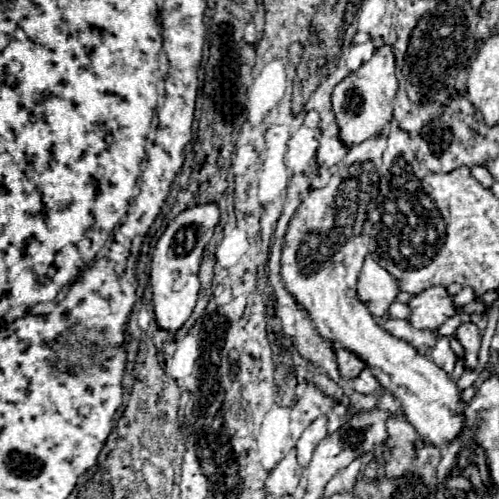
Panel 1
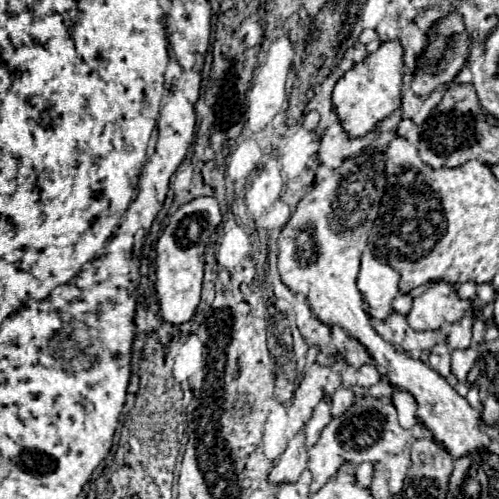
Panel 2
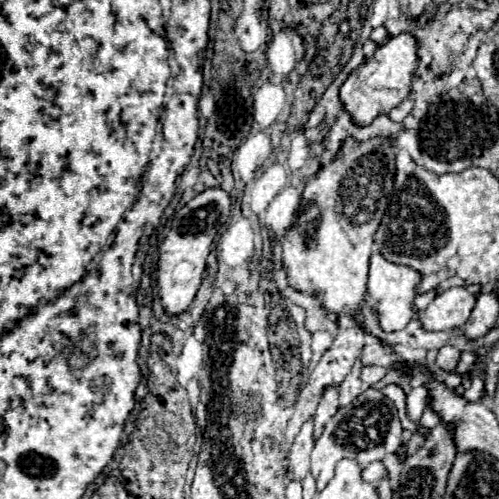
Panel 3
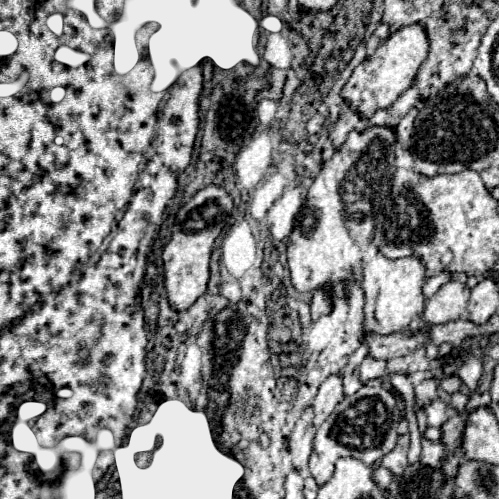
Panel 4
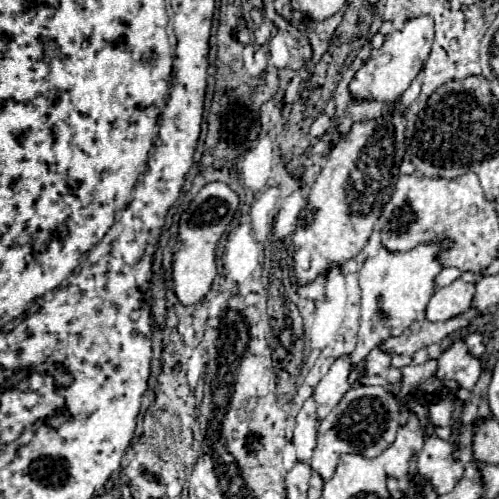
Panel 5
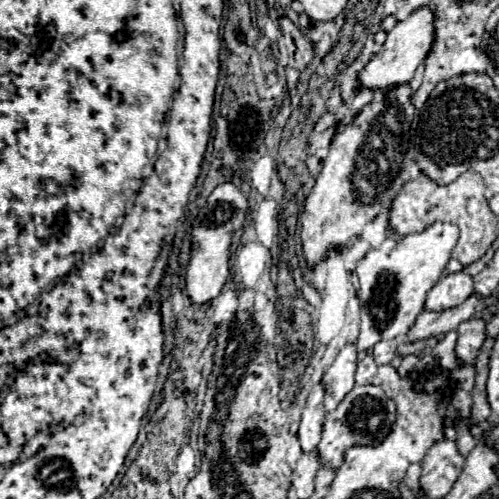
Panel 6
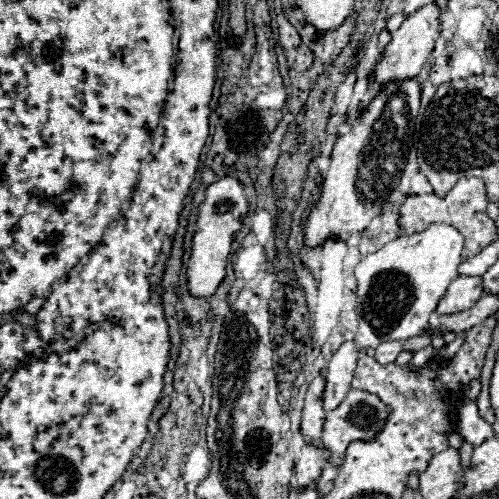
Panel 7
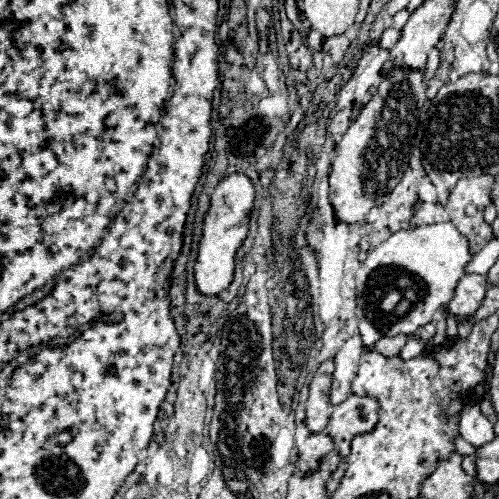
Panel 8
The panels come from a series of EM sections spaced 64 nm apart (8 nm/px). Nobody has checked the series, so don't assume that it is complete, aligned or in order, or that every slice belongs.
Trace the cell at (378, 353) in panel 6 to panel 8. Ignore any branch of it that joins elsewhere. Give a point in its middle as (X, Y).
(390, 347)

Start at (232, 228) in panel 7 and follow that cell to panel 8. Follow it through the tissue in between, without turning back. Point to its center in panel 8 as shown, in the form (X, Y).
(226, 225)

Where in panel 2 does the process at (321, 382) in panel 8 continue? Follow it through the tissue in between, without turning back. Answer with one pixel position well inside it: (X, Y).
(286, 470)

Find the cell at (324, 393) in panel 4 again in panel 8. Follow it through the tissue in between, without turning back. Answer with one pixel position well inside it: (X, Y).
(347, 361)

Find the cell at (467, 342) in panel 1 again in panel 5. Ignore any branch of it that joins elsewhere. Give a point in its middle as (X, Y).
(489, 293)

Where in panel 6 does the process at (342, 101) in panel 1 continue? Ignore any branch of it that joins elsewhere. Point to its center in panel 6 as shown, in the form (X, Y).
(406, 47)

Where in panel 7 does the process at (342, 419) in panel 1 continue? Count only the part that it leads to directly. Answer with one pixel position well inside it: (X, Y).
(400, 286)

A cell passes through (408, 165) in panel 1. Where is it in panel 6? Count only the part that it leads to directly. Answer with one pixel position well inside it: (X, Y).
(422, 202)

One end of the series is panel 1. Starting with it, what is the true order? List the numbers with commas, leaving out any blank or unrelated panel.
1, 2, 3, 4, 5, 6, 7, 8

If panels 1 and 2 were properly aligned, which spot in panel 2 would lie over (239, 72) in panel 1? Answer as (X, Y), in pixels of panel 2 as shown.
(240, 72)

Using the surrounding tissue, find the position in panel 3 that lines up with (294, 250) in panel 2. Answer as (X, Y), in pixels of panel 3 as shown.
(297, 247)

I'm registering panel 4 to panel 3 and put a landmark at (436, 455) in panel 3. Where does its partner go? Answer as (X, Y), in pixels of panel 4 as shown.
(435, 457)

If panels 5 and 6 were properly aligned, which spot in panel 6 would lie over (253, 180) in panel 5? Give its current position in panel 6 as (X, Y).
(256, 182)

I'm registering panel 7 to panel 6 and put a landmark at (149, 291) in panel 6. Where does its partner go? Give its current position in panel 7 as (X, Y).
(143, 290)

